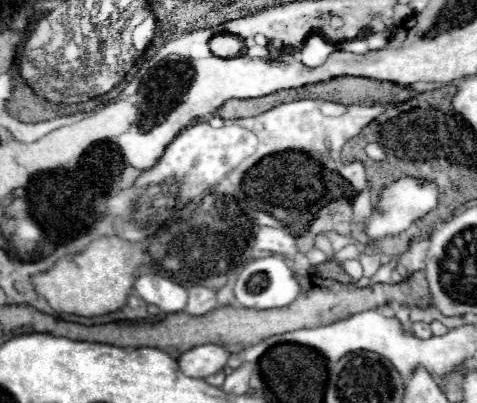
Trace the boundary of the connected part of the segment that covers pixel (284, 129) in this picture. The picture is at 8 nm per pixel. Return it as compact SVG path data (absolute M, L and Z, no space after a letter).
M306 99L306 101L290 101L290 103L282 103L262 115L256 117L248 117L248 119L238 119L238 121L230 121L236 123L244 129L250 129L258 139L288 139L288 143L292 143L292 139L304 139L304 151L318 151L318 153L326 153L326 151L334 151L338 153L350 139L358 137L360 131L374 121L376 115L376 105L348 105L342 109L342 113L334 113L334 115L326 115L322 109L322 101L320 99Z

